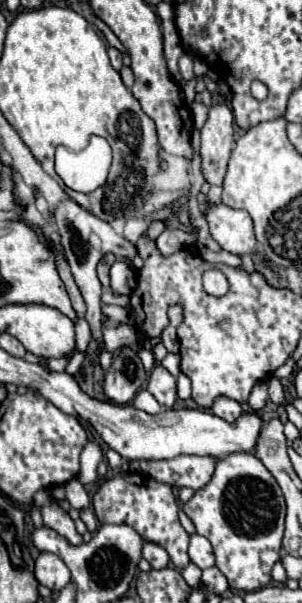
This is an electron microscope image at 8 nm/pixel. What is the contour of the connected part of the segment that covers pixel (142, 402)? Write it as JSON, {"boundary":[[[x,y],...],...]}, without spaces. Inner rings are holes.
{"boundary":[[[141,390],[133,400],[133,406],[149,414],[158,414],[161,406],[155,398],[146,390]]]}

